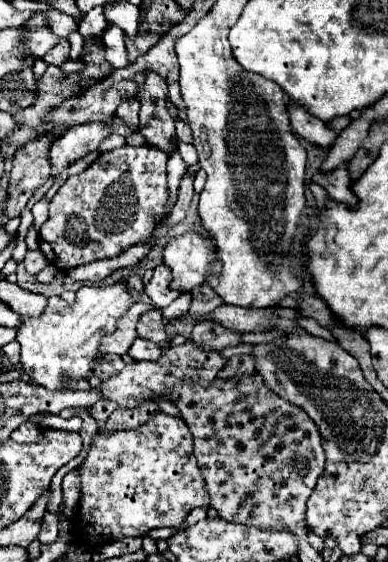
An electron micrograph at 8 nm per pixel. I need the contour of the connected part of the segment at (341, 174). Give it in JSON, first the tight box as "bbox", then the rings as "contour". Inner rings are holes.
{"bbox":[314,167,358,207],"contour":[[[338,167],[330,173],[316,173],[314,175],[314,183],[322,185],[328,193],[328,197],[336,203],[344,203],[346,207],[356,207],[358,205],[358,199],[352,191],[352,179],[346,171],[346,167]]]}

